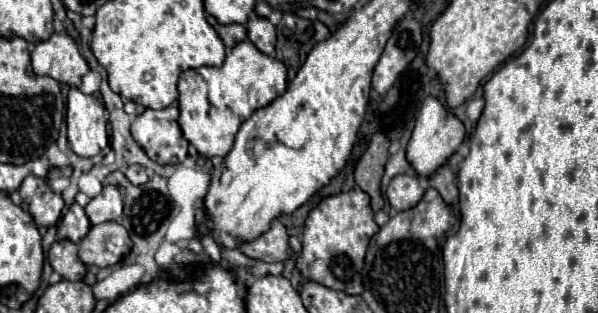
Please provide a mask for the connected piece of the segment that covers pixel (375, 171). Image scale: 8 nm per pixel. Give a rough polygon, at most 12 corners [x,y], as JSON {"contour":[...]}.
{"contour":[[375,132],[355,166],[355,180],[381,210],[381,176],[389,140]]}

